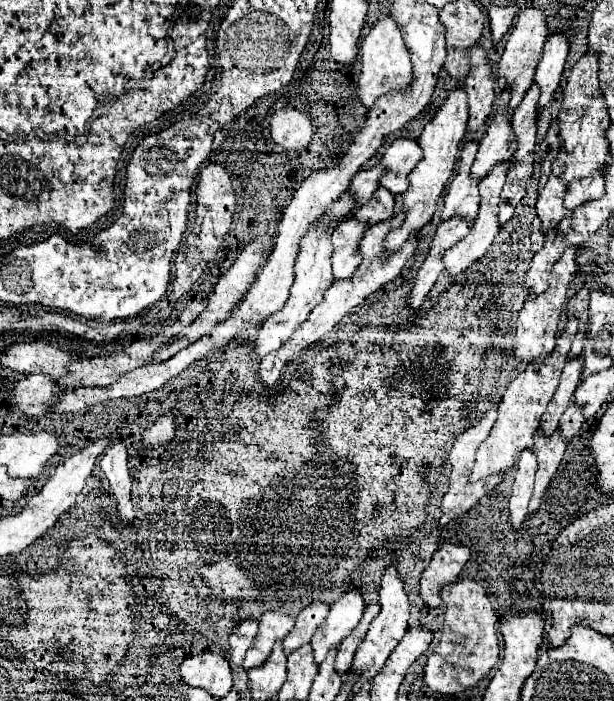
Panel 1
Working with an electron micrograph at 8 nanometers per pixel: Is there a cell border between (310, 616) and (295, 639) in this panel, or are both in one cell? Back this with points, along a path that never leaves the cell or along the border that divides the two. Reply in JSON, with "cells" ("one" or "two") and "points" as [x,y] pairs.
{"cells":"one","points":[[305,628]]}

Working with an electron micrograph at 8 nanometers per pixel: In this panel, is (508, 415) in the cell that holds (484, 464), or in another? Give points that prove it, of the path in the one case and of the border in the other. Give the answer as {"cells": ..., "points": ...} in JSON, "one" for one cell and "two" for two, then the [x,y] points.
{"cells":"one","points":[[499,440]]}

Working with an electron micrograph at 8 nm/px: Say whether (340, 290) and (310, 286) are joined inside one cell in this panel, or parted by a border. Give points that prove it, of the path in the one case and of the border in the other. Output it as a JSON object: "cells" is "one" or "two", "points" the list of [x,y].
{"cells":"two","points":[[290,337],[301,326],[301,323],[304,323],[309,318],[311,311],[317,306],[317,303],[323,300],[324,290],[330,287],[334,280]]}

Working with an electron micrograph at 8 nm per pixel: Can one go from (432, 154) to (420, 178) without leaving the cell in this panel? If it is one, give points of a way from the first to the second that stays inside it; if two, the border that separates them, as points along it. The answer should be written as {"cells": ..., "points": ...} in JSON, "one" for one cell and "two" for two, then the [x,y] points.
{"cells":"one","points":[[433,168]]}

